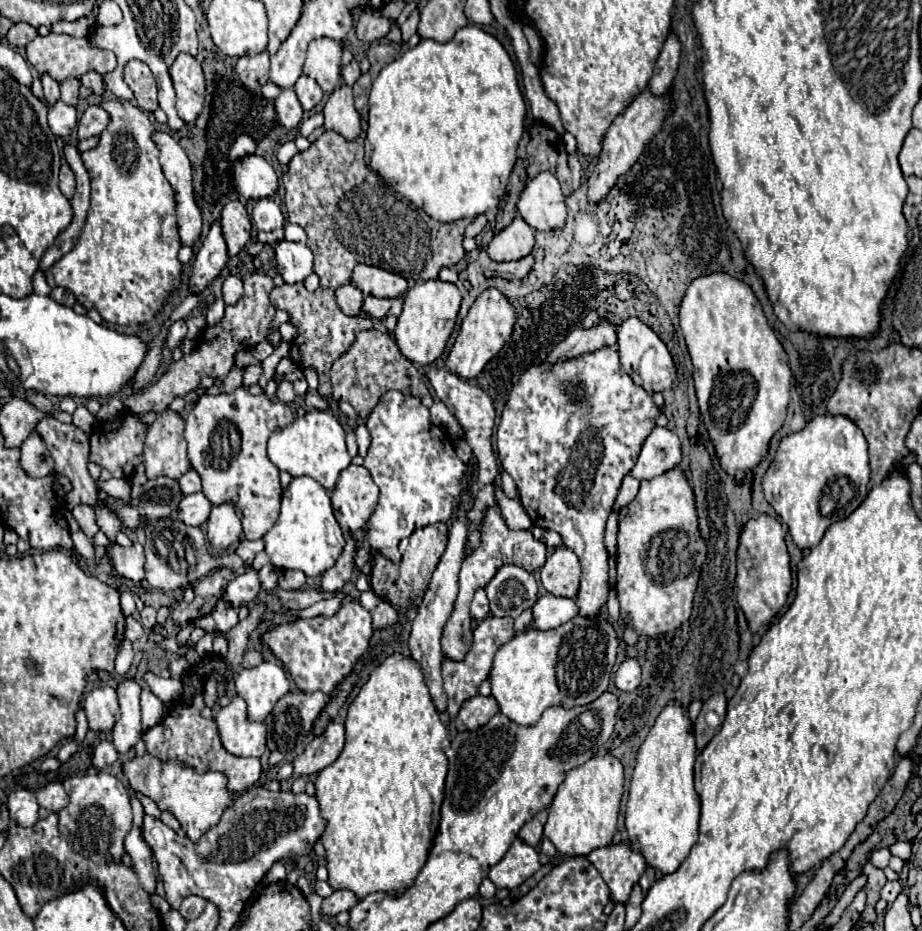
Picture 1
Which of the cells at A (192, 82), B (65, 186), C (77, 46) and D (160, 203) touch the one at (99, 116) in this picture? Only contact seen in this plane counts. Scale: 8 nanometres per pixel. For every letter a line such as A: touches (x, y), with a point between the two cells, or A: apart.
A: apart
B: apart
C: apart
D: touches (109, 117)

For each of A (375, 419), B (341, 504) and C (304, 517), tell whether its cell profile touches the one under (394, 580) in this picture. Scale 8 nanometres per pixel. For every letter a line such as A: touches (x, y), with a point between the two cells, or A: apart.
A: touches (404, 538)
B: apart
C: apart

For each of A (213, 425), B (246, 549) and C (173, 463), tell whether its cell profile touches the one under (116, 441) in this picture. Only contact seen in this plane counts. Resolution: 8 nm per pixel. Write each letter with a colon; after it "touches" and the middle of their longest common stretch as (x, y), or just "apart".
A: apart
B: apart
C: touches (143, 445)

